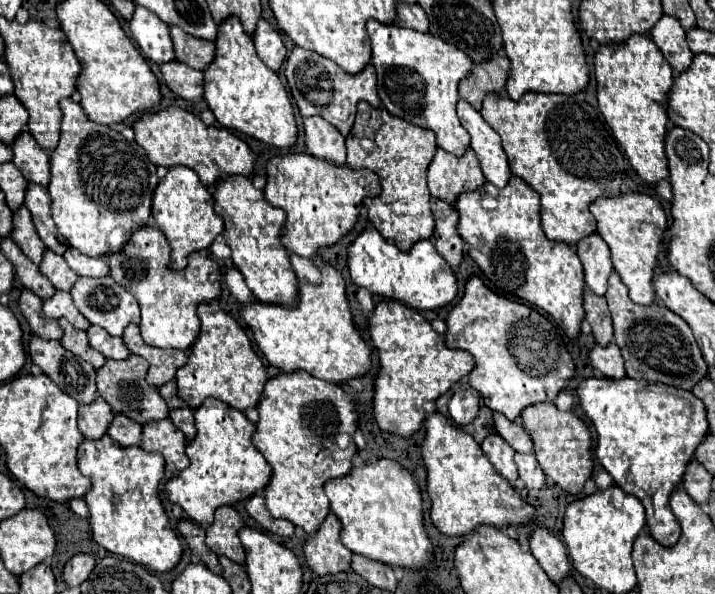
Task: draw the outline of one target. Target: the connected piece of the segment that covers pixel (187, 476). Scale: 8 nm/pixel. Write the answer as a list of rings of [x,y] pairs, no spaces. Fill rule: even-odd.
[[[205,399],[205,403],[195,411],[195,425],[197,437],[187,445],[187,457],[191,459],[191,465],[167,481],[165,495],[197,525],[209,527],[217,507],[235,505],[263,491],[271,481],[273,471],[267,459],[251,443],[255,425],[245,417],[245,413],[227,407],[217,399]]]

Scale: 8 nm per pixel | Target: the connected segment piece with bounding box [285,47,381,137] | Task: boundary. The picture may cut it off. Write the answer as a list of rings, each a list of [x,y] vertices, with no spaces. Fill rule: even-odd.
[[[295,47],[287,59],[285,77],[291,87],[291,95],[301,111],[301,117],[319,115],[325,121],[329,121],[333,127],[337,127],[343,137],[347,137],[353,127],[359,101],[367,101],[371,107],[381,105],[379,95],[377,95],[377,77],[375,77],[373,65],[365,67],[357,75],[349,75],[343,69],[339,69],[333,61],[329,61],[313,51]]]

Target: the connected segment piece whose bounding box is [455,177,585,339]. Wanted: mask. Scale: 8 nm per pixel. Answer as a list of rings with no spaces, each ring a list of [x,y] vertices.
[[[511,177],[509,185],[499,189],[491,183],[485,183],[477,191],[463,193],[461,199],[455,203],[459,211],[459,235],[469,247],[469,255],[479,265],[479,269],[485,273],[485,277],[501,291],[513,293],[519,299],[523,299],[529,305],[535,305],[549,313],[557,325],[567,333],[569,339],[577,339],[581,333],[581,321],[585,319],[583,311],[583,293],[585,293],[585,281],[583,281],[583,265],[579,261],[579,255],[573,247],[565,243],[549,241],[541,229],[541,203],[539,195],[523,183],[519,177]]]

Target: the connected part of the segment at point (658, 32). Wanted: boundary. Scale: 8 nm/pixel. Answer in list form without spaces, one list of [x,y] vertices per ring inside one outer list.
[[[663,15],[663,19],[659,19],[659,23],[653,27],[651,39],[677,73],[687,71],[687,67],[693,61],[693,53],[687,45],[687,37],[679,21]]]

